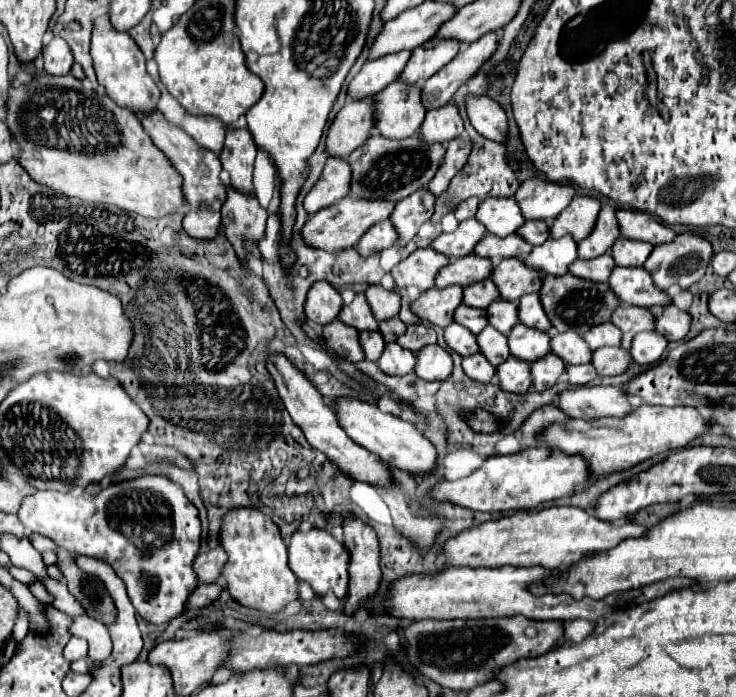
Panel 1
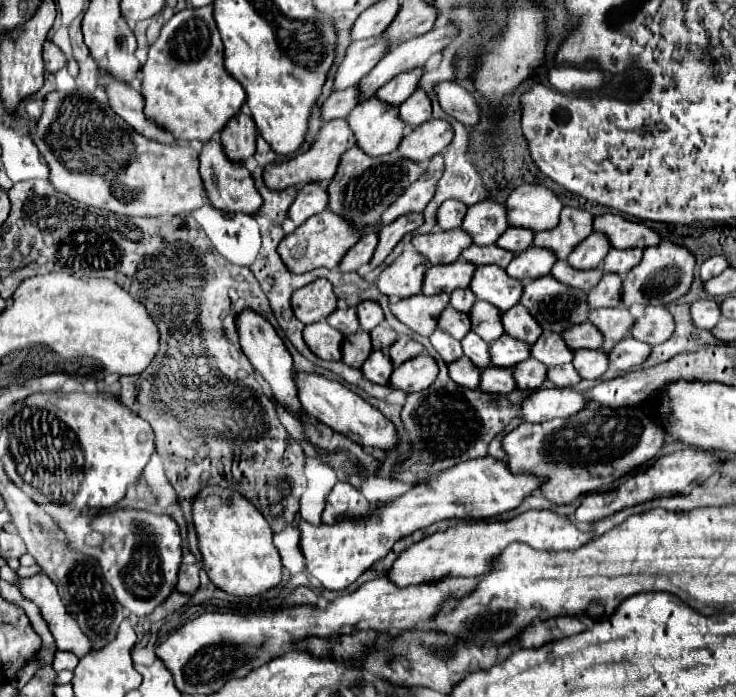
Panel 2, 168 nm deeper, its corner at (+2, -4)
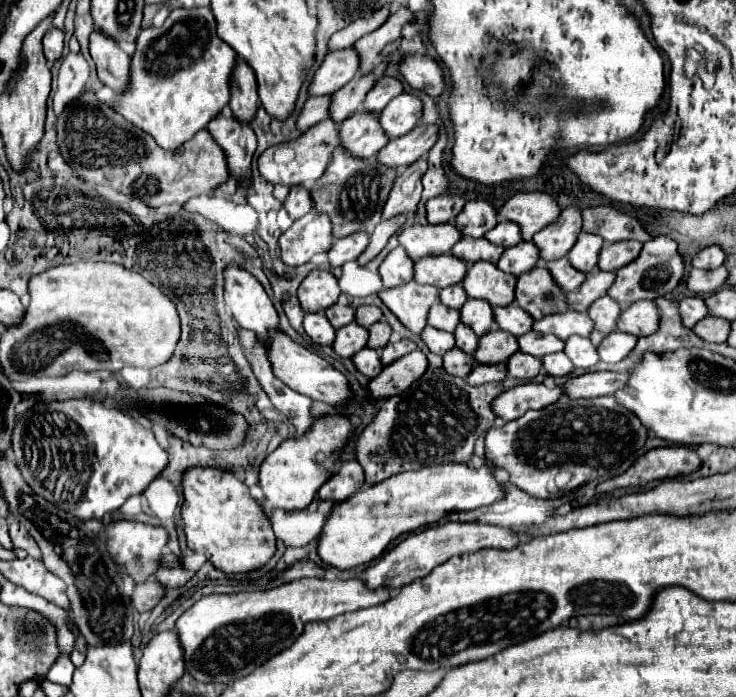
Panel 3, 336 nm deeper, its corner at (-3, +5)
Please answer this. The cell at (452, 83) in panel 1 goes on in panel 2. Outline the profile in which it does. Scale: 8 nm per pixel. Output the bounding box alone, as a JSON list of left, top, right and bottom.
[399,89,431,125]

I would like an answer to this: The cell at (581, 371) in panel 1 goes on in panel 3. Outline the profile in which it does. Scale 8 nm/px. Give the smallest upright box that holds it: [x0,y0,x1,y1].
[542,352,572,378]

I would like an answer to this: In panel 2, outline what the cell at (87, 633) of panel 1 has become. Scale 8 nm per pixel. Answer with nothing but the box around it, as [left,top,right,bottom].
[19,573,93,657]

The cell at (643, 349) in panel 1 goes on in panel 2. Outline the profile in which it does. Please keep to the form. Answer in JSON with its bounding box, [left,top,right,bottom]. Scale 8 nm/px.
[609,337,651,371]

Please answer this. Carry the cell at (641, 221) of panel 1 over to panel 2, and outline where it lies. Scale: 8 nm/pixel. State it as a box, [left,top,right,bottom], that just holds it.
[593,213,661,249]

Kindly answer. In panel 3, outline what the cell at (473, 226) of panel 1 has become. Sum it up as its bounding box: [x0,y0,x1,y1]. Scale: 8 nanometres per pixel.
[398,224,462,262]

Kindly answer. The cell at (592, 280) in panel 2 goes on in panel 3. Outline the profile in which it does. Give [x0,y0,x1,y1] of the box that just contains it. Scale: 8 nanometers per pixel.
[546,258,586,292]

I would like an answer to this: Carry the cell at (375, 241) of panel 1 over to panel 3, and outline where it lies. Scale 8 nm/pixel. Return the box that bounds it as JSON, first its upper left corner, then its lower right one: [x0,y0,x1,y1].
[328,232,368,268]

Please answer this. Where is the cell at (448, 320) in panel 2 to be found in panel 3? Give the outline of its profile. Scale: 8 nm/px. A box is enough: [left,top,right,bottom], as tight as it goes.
[428,304,460,332]

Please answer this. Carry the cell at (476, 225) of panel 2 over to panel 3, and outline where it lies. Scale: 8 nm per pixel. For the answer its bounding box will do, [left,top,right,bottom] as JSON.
[456,200,498,238]

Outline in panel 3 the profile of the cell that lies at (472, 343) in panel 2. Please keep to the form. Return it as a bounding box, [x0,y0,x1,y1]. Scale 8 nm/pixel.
[454,324,478,354]

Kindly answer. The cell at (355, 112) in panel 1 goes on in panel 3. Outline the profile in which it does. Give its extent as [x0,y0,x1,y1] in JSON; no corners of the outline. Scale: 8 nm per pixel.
[260,118,338,186]

